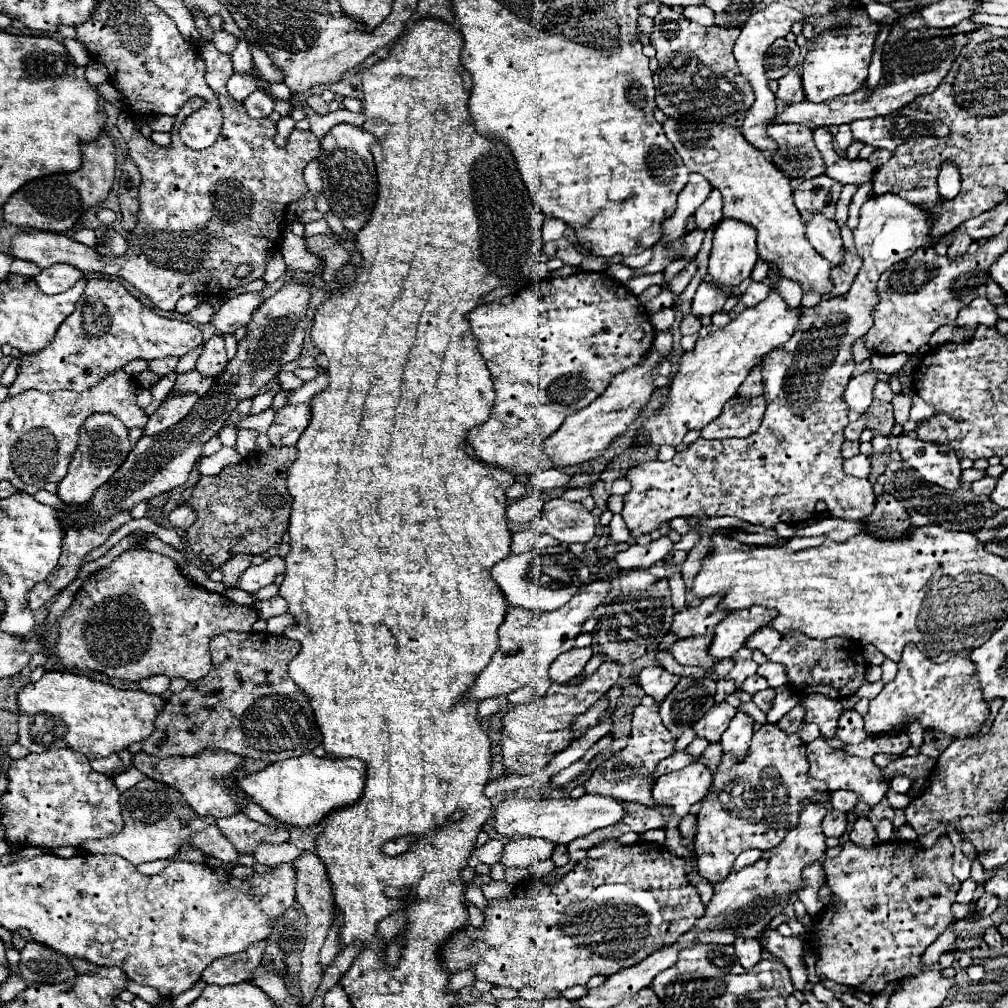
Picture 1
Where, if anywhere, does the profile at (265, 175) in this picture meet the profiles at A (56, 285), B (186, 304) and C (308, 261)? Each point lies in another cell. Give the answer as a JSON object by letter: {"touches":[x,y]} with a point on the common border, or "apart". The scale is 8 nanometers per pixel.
{"A":{"touches":[65,264]},"B":{"touches":[188,294]},"C":{"touches":[281,237]}}

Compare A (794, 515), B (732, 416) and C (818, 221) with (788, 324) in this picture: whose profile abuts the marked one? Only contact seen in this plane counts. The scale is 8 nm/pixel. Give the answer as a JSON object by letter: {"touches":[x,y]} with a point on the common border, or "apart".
{"A":{"touches":[787,341]},"B":{"touches":[720,412]},"C":"apart"}

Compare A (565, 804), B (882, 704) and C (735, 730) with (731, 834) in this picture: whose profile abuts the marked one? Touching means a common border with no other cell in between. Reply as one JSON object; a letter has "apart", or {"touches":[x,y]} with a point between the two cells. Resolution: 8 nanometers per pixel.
{"A":"apart","B":"apart","C":{"touches":[745,753]}}

